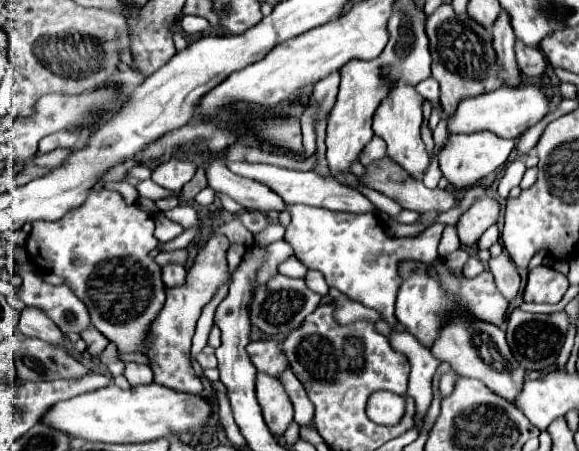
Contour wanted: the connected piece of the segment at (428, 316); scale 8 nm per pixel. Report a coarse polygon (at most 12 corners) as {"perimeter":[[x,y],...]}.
{"perimeter":[[400,263],[396,319],[432,347],[458,307],[502,325],[508,301],[490,271],[454,277]]}

